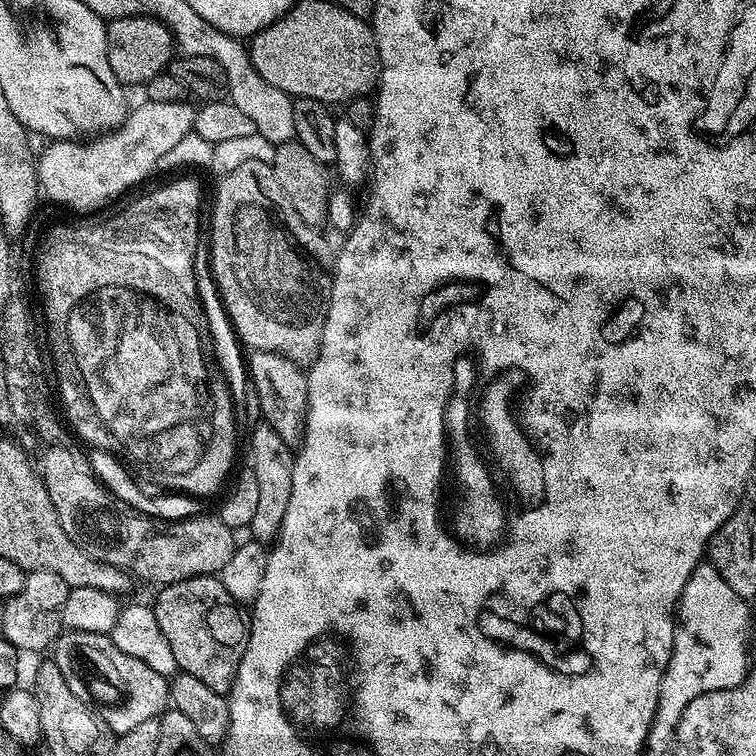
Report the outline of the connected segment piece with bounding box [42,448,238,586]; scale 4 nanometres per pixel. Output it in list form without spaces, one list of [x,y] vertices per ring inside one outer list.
[[[68,448],[46,449],[42,477],[62,530],[70,534],[80,550],[148,584],[163,586],[195,576],[216,576],[238,547],[238,540],[232,537],[233,529],[226,527],[219,515],[161,520],[131,508],[99,480],[93,472],[93,461],[80,452]]]

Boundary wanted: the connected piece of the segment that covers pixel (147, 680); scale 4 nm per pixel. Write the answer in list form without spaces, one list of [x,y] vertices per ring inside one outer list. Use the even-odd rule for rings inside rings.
[[[72,632],[70,638],[76,643],[80,656],[85,660],[84,672],[92,679],[92,684],[100,692],[112,691],[116,704],[102,712],[102,719],[113,733],[132,732],[141,722],[157,719],[170,704],[169,677],[150,670],[146,662],[125,654],[114,646],[111,635],[98,632]]]

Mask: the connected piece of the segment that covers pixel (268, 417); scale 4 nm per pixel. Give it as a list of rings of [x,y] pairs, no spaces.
[[[251,351],[246,365],[253,391],[254,388],[256,390],[263,421],[273,427],[288,446],[292,448],[299,445],[303,439],[304,414],[308,407],[308,380],[305,371],[280,353],[270,351]]]

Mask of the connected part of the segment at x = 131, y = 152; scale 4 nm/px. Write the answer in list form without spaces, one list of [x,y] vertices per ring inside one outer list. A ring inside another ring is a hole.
[[[144,102],[144,105],[141,108],[133,107],[131,111],[128,113],[127,121],[121,128],[115,129],[114,135],[111,138],[106,138],[102,144],[96,144],[100,142],[88,142],[86,146],[82,146],[80,142],[52,142],[49,143],[49,148],[45,150],[44,153],[39,153],[38,156],[38,184],[42,189],[43,195],[44,192],[49,196],[50,199],[53,200],[56,204],[61,204],[64,208],[73,208],[76,212],[96,212],[99,208],[104,208],[108,203],[111,202],[115,196],[120,196],[123,194],[127,188],[132,188],[135,184],[140,184],[144,179],[147,178],[148,175],[151,174],[152,171],[156,172],[159,169],[159,159],[165,157],[167,153],[170,152],[178,144],[181,142],[182,138],[185,138],[188,132],[193,131],[196,118],[197,118],[197,109],[192,109],[188,102]]]

